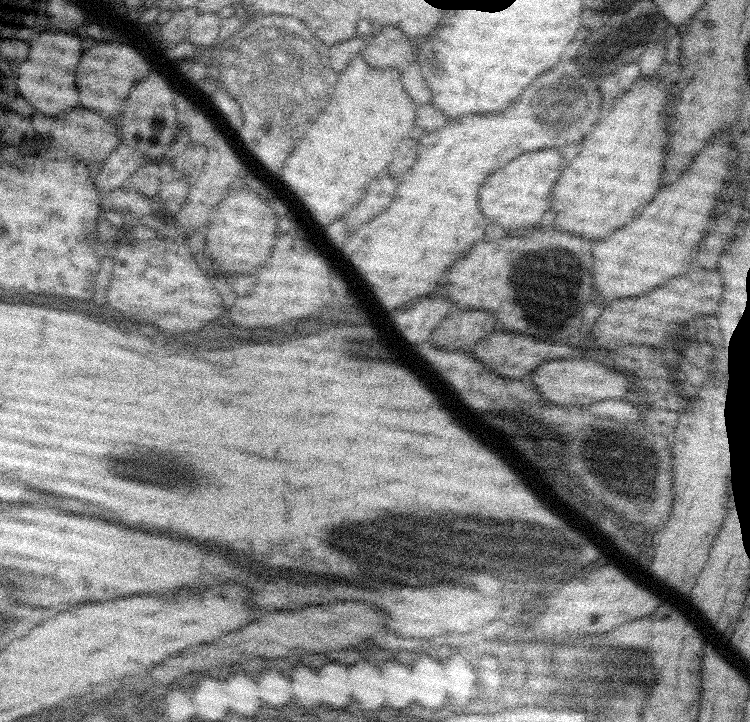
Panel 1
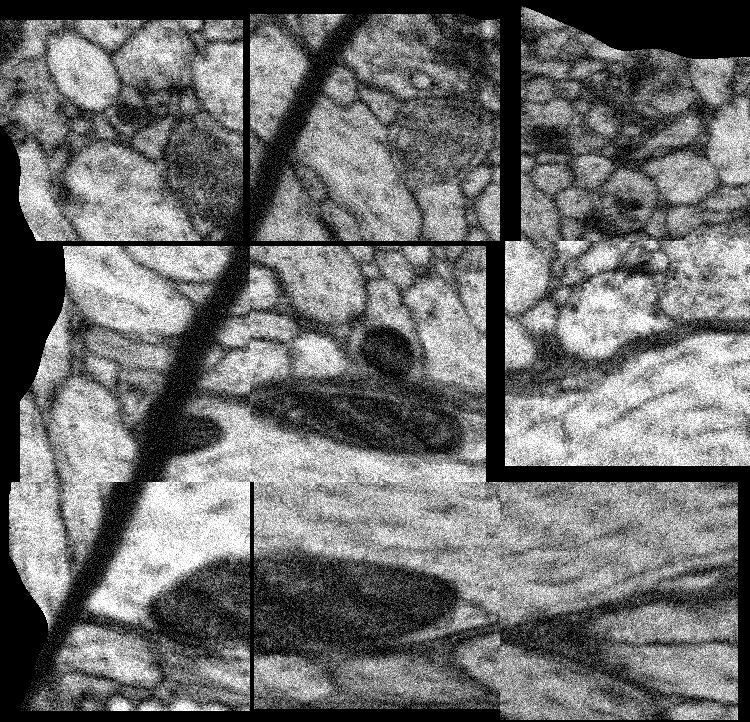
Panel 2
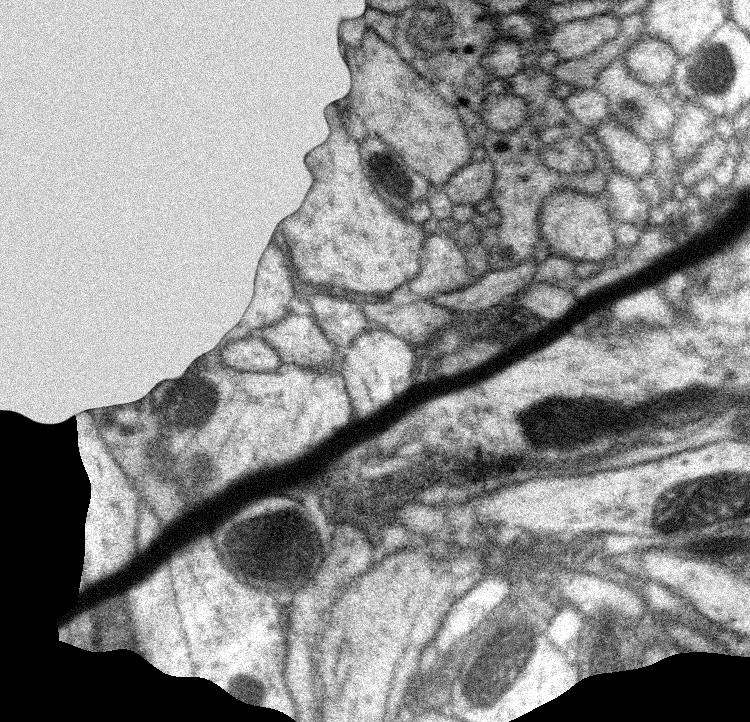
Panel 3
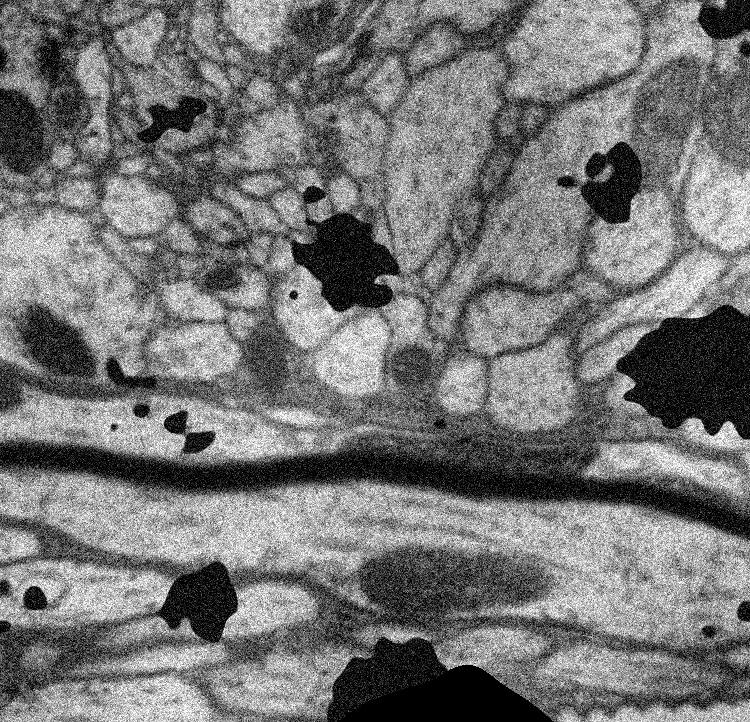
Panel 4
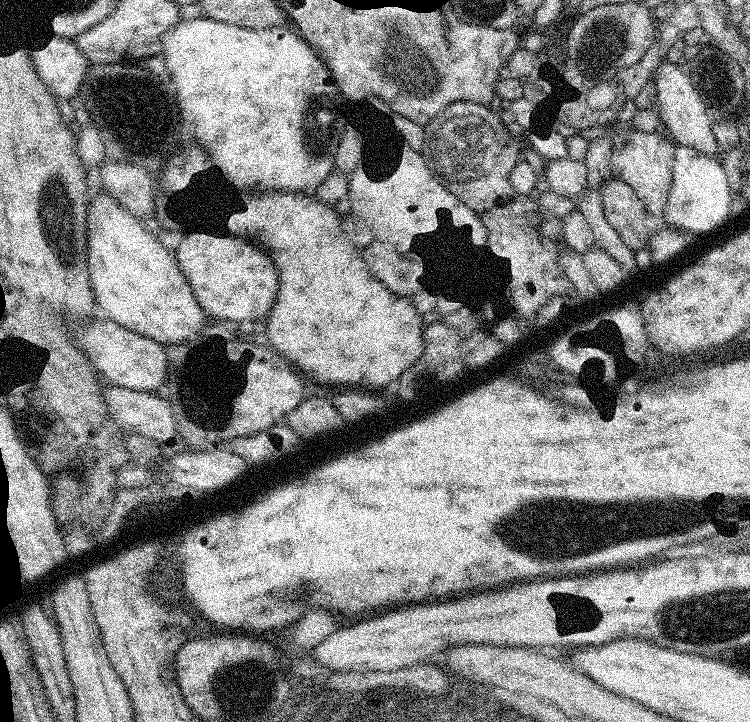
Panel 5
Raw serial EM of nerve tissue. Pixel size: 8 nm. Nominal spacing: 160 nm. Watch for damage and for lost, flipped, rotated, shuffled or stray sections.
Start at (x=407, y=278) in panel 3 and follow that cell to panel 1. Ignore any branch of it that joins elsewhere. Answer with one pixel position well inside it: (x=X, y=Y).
(x=398, y=258)

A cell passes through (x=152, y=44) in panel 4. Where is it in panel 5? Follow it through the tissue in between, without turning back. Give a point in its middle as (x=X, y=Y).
(x=681, y=110)

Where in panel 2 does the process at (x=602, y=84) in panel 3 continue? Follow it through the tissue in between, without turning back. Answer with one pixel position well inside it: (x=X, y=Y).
(x=592, y=169)

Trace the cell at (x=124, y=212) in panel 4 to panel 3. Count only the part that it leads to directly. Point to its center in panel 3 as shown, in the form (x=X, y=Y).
(x=686, y=18)

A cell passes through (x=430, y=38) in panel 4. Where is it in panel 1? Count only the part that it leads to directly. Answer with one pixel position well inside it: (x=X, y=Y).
(x=392, y=47)

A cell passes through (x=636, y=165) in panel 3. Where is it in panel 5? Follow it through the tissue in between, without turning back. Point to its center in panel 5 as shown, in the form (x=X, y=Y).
(x=607, y=275)

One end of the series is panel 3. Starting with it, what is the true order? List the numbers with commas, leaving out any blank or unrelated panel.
3, 5, 1, 2, 4

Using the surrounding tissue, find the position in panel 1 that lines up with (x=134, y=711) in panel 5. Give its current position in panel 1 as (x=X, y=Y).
(x=654, y=630)

